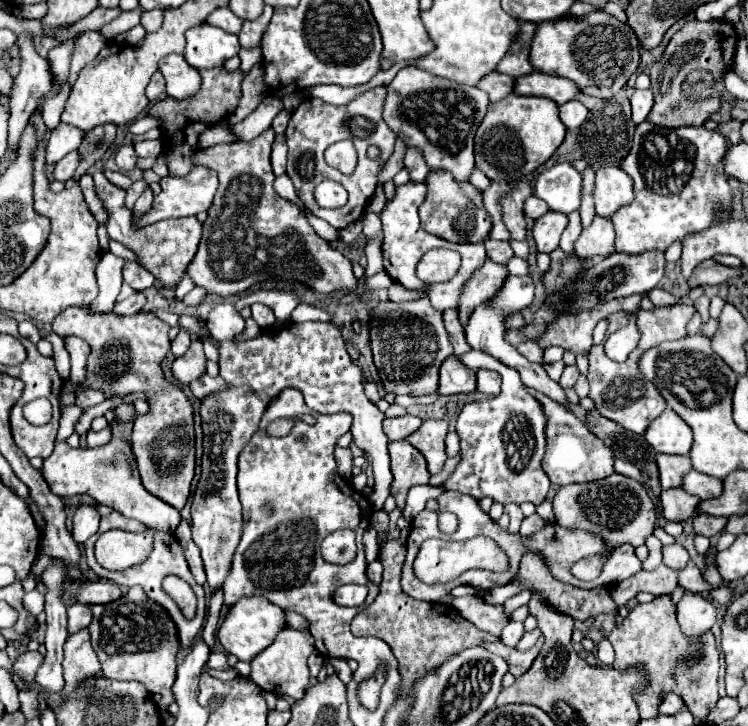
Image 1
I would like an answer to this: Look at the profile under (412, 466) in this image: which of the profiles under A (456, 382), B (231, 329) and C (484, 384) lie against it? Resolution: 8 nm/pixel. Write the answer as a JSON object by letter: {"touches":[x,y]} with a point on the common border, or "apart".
{"A":"apart","B":{"touches":[390,467]},"C":"apart"}

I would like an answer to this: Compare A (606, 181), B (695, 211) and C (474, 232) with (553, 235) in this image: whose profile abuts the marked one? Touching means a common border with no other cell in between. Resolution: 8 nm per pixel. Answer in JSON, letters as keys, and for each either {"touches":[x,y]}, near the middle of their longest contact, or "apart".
{"A":"apart","B":"apart","C":"apart"}

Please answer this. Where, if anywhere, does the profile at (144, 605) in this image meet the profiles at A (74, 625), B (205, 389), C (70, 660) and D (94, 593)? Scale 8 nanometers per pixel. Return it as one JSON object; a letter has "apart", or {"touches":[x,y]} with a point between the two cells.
{"A":{"touches":[92,615]},"B":"apart","C":{"touches":[94,649]},"D":{"touches":[110,601]}}

